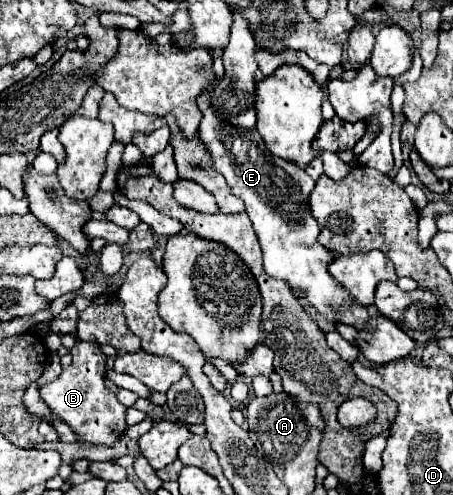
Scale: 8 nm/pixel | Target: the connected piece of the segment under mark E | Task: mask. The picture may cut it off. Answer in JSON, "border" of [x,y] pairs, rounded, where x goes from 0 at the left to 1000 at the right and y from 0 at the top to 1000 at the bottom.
{"border":[[[475,168],[457,176],[430,204],[439,212],[439,224],[448,228],[439,273],[448,293],[466,305],[475,341],[492,349],[501,362],[514,394],[528,394],[541,406],[545,434],[558,451],[558,463],[572,479],[576,503],[581,503],[581,527],[589,556],[607,564],[634,568],[642,580],[669,584],[673,604],[726,648],[748,653],[740,644],[740,624],[748,612],[770,604],[770,588],[753,580],[722,547],[731,519],[726,507],[713,503],[700,491],[704,455],[691,442],[678,402],[687,382],[695,378],[695,366],[656,333],[634,329],[616,317],[594,313],[585,305],[585,289],[576,273],[563,261],[536,261],[519,253],[492,253],[483,232],[475,228],[466,212],[466,188]]]}

